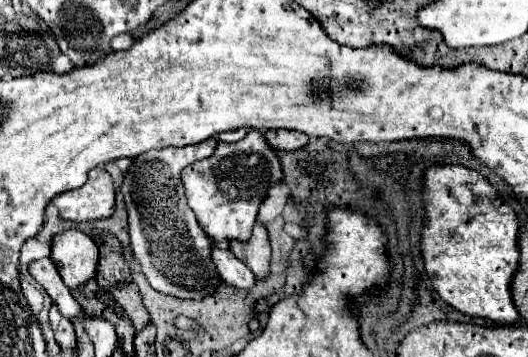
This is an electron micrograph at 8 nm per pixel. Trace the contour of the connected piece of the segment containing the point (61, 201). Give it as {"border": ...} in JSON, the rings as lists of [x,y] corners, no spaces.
{"border":[[[105,167],[89,171],[89,179],[83,187],[59,193],[53,197],[61,219],[67,221],[97,221],[109,217],[115,211],[113,179]]]}

